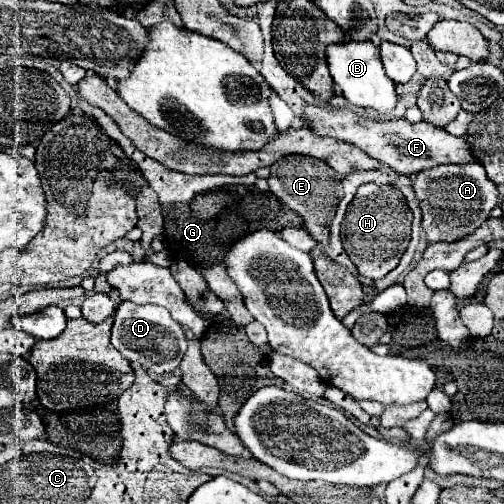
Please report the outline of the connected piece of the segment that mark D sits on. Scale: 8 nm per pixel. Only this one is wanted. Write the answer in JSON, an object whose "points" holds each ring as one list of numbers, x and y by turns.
{"points":[[121,301,115,309,115,321,111,329,111,345,131,363,139,363,145,367,147,373,167,375,173,373,185,351,187,351,187,339,183,327,171,319,169,311,159,305,139,305,133,301]]}

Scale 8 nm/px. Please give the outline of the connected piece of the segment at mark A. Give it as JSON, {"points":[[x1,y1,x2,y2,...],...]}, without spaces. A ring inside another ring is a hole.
{"points":[[481,163,467,165,441,165,417,173,413,181,415,195,423,211,423,231,427,243,455,241,475,233,489,217,489,211,499,203,501,195,497,185,487,177]]}

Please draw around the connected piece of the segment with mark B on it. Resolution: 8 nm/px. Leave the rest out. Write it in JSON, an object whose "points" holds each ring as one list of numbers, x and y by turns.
{"points":[[373,43,333,45,327,51,327,63,329,63,331,77,335,79,335,85,339,85,343,97,351,105,355,105,359,109,369,109,369,111,377,113,379,117,385,117,395,109,395,105,397,105,395,83,385,75,379,49]]}

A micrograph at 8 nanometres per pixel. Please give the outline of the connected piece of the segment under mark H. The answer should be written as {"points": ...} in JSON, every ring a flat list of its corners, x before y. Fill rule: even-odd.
{"points":[[363,183,357,189,357,195,349,205,343,221,341,239,345,253,357,265,363,277,375,281,385,277,389,271,393,271,399,265,399,259,405,253,411,239,411,221,413,213,407,207,401,189,379,183]]}

